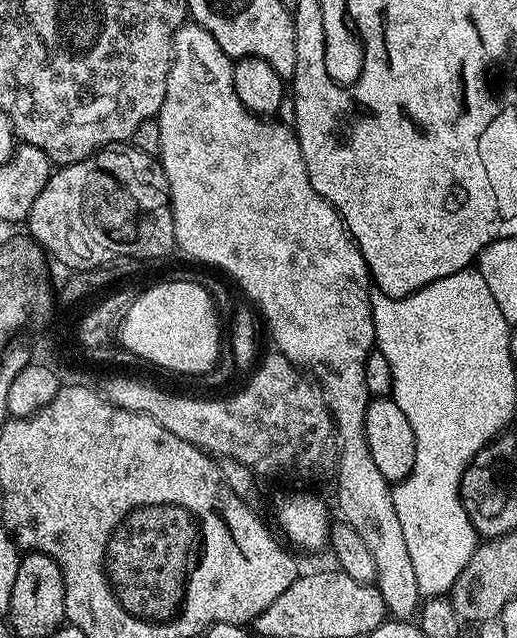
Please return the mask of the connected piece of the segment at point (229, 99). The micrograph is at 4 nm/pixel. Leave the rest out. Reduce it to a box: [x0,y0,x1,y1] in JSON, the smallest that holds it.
[157,22,421,621]

